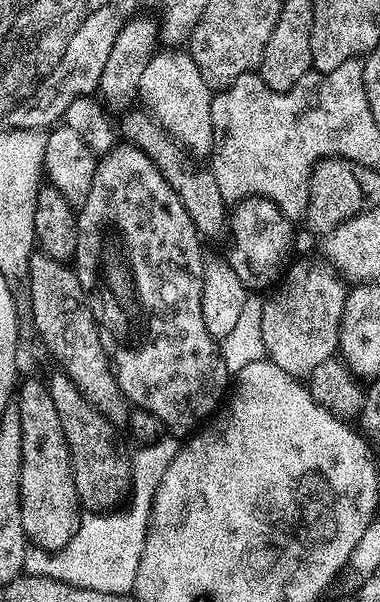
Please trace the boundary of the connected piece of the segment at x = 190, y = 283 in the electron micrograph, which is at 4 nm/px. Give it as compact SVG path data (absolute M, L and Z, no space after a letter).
M128 142L114 144L111 151L106 152L98 159L95 178L91 178L91 190L87 193L87 202L76 213L76 218L75 271L79 278L79 286L83 286L83 294L91 306L91 314L97 323L99 338L103 342L103 350L105 355L109 357L113 377L117 379L121 393L132 407L151 410L151 414L155 414L155 418L159 418L159 422L163 422L165 429L172 435L178 438L188 437L194 430L200 429L218 411L219 405L226 399L227 389L231 384L231 374L221 357L218 341L214 340L211 334L207 334L207 326L203 326L201 299L203 298L203 274L205 273L206 257L201 256L202 237L198 236L197 228L191 222L191 216L187 214L187 210L179 202L179 196L171 190L171 186L159 174L155 164L135 145Z

